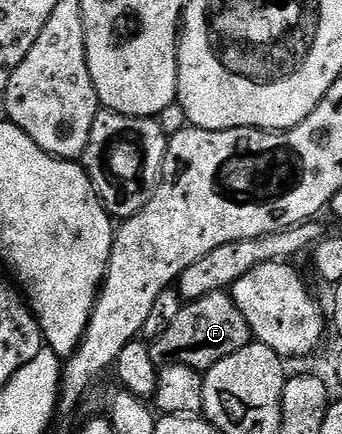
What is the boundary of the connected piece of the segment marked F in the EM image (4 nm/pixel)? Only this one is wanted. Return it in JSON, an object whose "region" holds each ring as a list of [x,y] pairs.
{"region":[[[216,291],[194,303],[186,302],[182,306],[179,317],[167,325],[167,329],[159,338],[149,343],[151,361],[159,365],[178,363],[202,373],[209,371],[223,357],[231,357],[231,353],[239,353],[251,342],[247,317],[239,313],[239,305],[235,305],[232,294]]]}

